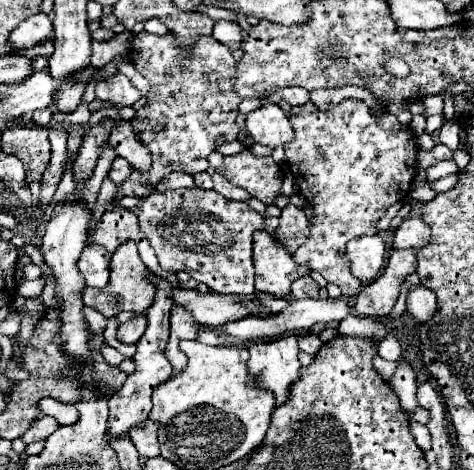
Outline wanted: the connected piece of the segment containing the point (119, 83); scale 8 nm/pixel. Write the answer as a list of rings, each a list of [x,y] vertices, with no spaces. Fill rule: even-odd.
[[[114,73],[106,81],[100,81],[96,85],[96,99],[98,101],[108,101],[112,105],[132,107],[140,97],[142,95],[132,87],[130,79],[124,77],[122,73]]]

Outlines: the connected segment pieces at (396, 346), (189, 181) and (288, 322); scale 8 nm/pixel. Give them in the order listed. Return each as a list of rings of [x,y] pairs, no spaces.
[[[384,323],[386,325],[386,329],[388,329],[388,339],[384,339],[380,345],[378,345],[378,355],[382,357],[382,359],[386,359],[386,361],[398,361],[400,359],[400,355],[402,355],[402,349],[400,349],[400,343],[398,343],[398,339],[396,339],[396,335],[394,335],[394,329],[388,325],[388,323]]]
[[[170,173],[164,181],[160,181],[156,185],[158,191],[164,191],[164,189],[180,189],[180,187],[192,189],[194,187],[194,179],[188,173]]]
[[[344,297],[340,299],[302,299],[302,301],[294,301],[288,305],[288,309],[280,311],[278,315],[270,315],[270,317],[246,317],[240,321],[232,321],[232,323],[224,323],[222,331],[226,335],[232,335],[240,341],[270,341],[274,337],[286,335],[290,331],[306,331],[308,327],[312,327],[318,321],[342,321],[352,309],[346,305]]]

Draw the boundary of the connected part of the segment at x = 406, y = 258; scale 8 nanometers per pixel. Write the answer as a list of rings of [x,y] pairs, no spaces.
[[[394,249],[384,273],[370,285],[366,285],[356,297],[356,313],[360,317],[382,319],[388,317],[398,301],[400,285],[408,273],[416,271],[416,251],[414,249]]]

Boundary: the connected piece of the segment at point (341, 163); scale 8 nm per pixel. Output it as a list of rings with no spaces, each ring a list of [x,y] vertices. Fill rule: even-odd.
[[[346,99],[328,111],[288,113],[288,119],[296,135],[284,145],[286,163],[296,177],[298,191],[314,207],[310,237],[294,253],[294,261],[318,271],[328,283],[338,285],[346,297],[352,297],[362,283],[350,273],[346,243],[354,237],[376,235],[376,223],[386,215],[386,209],[408,197],[418,169],[414,133],[390,113],[384,119],[374,117],[358,99]]]

